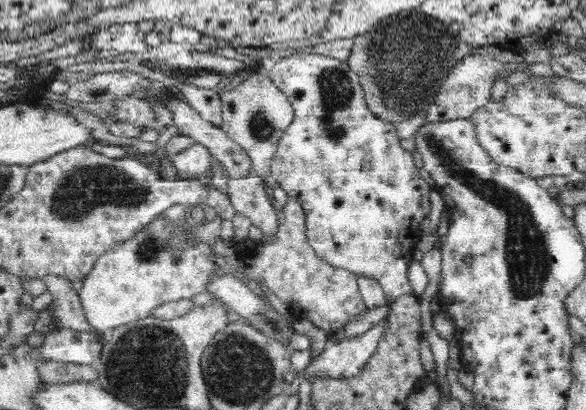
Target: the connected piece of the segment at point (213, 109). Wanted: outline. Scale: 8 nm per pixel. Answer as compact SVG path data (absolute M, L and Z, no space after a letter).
M173 79L171 86L174 86L182 93L183 97L193 109L199 112L205 121L211 122L215 127L222 129L222 101L213 89L201 89L191 85L181 85Z

